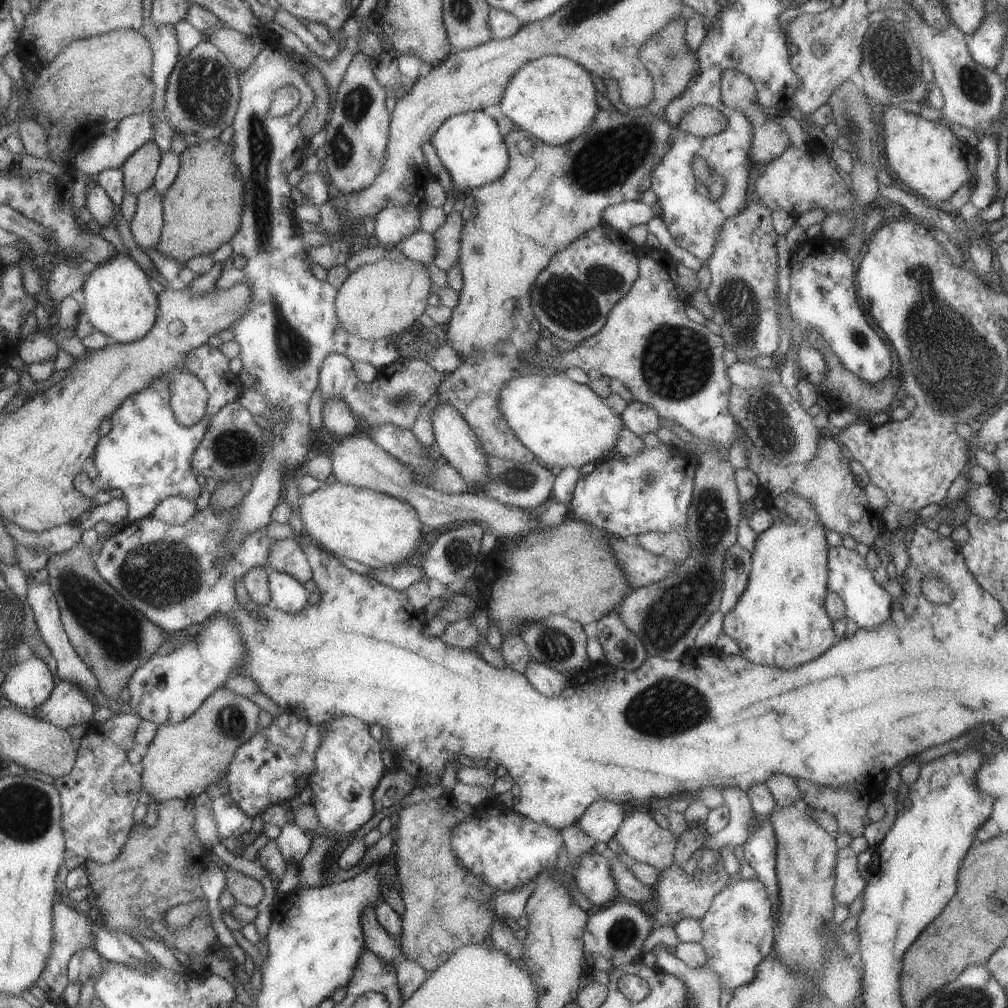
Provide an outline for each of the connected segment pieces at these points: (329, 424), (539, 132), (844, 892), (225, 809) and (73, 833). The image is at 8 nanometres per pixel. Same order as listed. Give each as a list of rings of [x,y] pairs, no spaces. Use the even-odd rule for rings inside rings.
[[[331,398],[321,409],[323,431],[333,439],[342,439],[358,433],[359,424],[343,401]]]
[[[547,55],[523,63],[505,85],[501,102],[498,104],[502,114],[507,116],[519,129],[527,131],[545,144],[559,146],[581,136],[597,114],[595,87],[588,70],[574,60],[561,55]]]
[[[849,845],[836,852],[833,894],[834,901],[843,906],[849,906],[866,885],[864,877],[857,871],[856,856]]]
[[[224,778],[217,783],[211,783],[206,792],[211,796],[211,808],[219,842],[234,855],[241,856],[244,845],[239,843],[238,838],[244,832],[251,832],[252,818],[243,814],[228,795]]]
[[[129,711],[89,724],[76,744],[76,759],[69,774],[54,779],[60,796],[60,825],[64,834],[62,863],[69,871],[83,866],[86,860],[112,861],[122,851],[131,832],[132,812],[142,801],[142,795],[139,768],[127,761],[127,752],[136,748],[134,732],[139,721]]]

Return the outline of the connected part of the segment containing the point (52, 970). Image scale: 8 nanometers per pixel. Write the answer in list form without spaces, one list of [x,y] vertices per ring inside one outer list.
[[[61,901],[55,902],[52,908],[52,940],[47,963],[43,965],[43,970],[39,973],[34,984],[43,990],[47,1001],[57,1004],[68,983],[66,968],[71,956],[81,949],[87,949],[88,947],[94,949],[91,919],[86,913],[76,911]]]

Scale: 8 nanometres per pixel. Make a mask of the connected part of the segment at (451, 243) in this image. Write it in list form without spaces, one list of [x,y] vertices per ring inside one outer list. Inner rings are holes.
[[[451,210],[446,215],[445,223],[432,234],[436,242],[436,253],[432,263],[444,271],[458,264],[460,230],[465,221],[461,218],[460,213]]]

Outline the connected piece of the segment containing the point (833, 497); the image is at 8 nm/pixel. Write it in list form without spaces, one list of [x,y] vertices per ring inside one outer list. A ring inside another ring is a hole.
[[[744,432],[741,434],[745,436],[744,442],[747,448],[748,468],[755,473],[755,476],[757,476],[759,484],[761,486],[760,490],[765,492],[765,495],[767,496],[766,499],[771,500],[773,498],[777,498],[780,494],[783,494],[784,492],[791,492],[793,494],[796,494],[797,496],[803,497],[807,502],[809,502],[809,504],[813,507],[813,510],[817,513],[819,524],[824,528],[825,531],[835,531],[841,536],[851,536],[851,538],[853,538],[853,540],[855,540],[857,543],[861,542],[868,546],[873,546],[873,540],[875,540],[875,536],[877,536],[878,533],[885,533],[885,528],[882,524],[882,518],[878,517],[878,512],[873,507],[869,506],[866,494],[864,493],[863,489],[857,485],[857,482],[855,481],[855,478],[853,477],[853,474],[849,469],[849,461],[847,460],[847,458],[845,458],[845,456],[843,456],[843,450],[841,450],[839,444],[837,444],[835,440],[830,439],[829,437],[821,436],[821,438],[818,440],[818,455],[813,460],[810,460],[809,463],[804,465],[796,464],[784,467],[781,465],[772,465],[770,462],[767,462],[767,460],[760,456],[759,451],[756,450],[756,448],[747,438]]]

